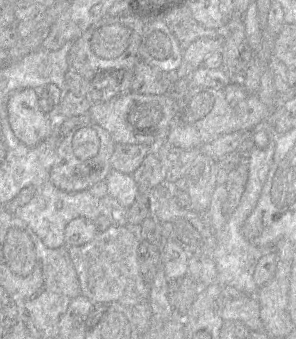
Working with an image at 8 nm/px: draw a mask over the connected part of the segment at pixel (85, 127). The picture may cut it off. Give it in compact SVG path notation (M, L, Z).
M92 121L76 126L57 145L50 181L67 193L88 190L93 184L105 181L112 170L111 157L115 144L109 132Z

